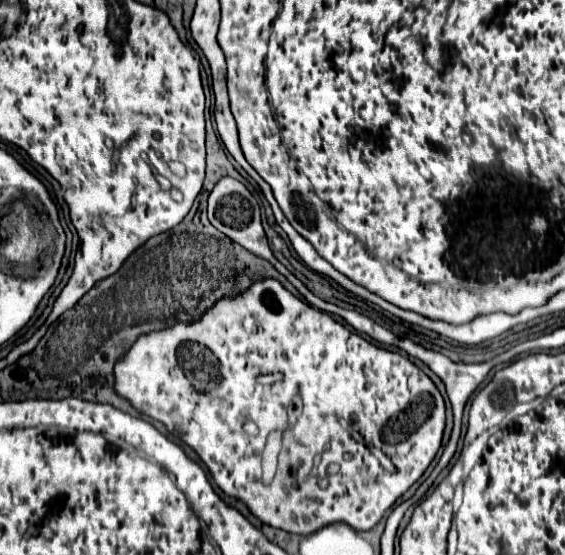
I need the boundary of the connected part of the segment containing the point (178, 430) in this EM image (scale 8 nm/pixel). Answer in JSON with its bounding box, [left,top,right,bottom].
[114,278,446,536]

